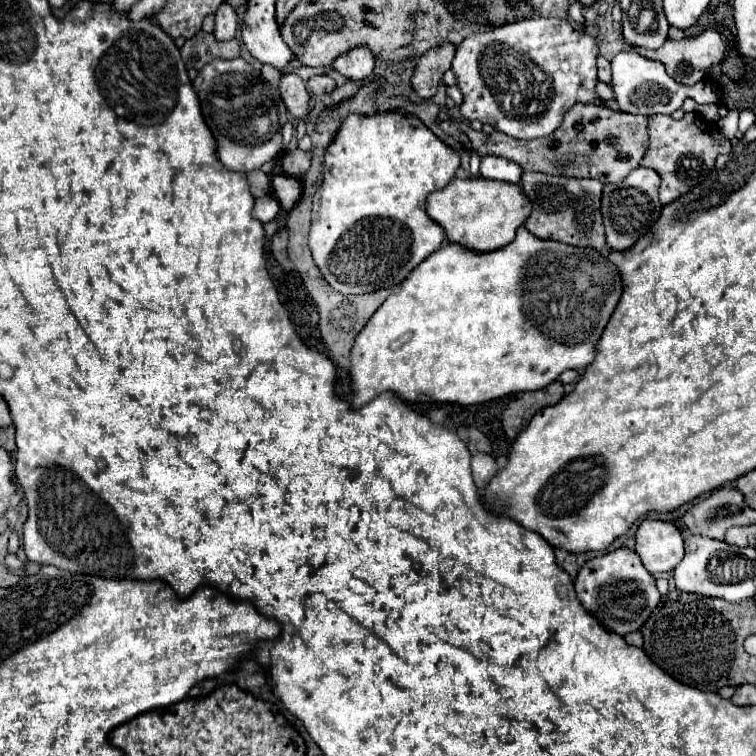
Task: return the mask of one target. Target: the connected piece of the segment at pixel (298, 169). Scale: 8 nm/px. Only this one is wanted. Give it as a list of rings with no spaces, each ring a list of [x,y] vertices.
[[[294,149],[294,151],[288,151],[284,153],[282,157],[282,171],[290,177],[300,177],[304,175],[308,169],[310,169],[310,159],[312,159],[312,153],[310,151],[302,151],[302,149]]]

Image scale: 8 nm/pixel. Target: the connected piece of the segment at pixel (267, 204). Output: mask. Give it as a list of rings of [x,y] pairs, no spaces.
[[[266,195],[266,197],[260,197],[254,201],[254,209],[252,209],[252,215],[254,219],[260,219],[262,223],[268,223],[276,217],[280,205],[278,201],[272,197],[272,195]]]

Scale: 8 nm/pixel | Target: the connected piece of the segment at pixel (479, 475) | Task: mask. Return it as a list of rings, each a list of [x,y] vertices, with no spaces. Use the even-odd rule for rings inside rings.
[[[478,453],[472,457],[472,477],[478,489],[484,489],[490,477],[494,477],[494,473],[496,473],[496,463],[490,455]]]

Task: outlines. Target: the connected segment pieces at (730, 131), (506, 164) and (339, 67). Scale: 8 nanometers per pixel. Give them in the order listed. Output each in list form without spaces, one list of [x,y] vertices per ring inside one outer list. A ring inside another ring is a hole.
[[[730,110],[725,117],[717,122],[720,132],[727,139],[732,139],[736,136],[736,131],[738,131],[738,120],[739,112],[736,110]]]
[[[482,157],[480,175],[484,179],[496,179],[506,183],[518,183],[522,169],[514,161],[506,161],[504,157]]]
[[[352,49],[334,61],[334,69],[352,81],[364,81],[374,69],[374,55],[370,49]]]

